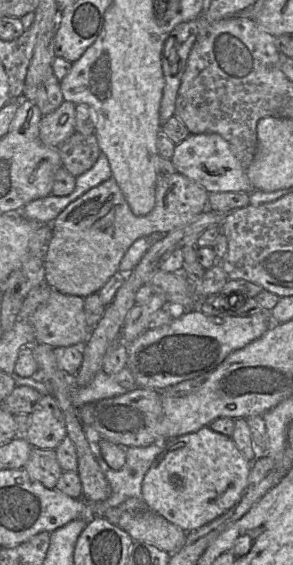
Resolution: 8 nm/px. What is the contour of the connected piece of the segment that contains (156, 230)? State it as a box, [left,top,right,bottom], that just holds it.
[44,172,209,298]

